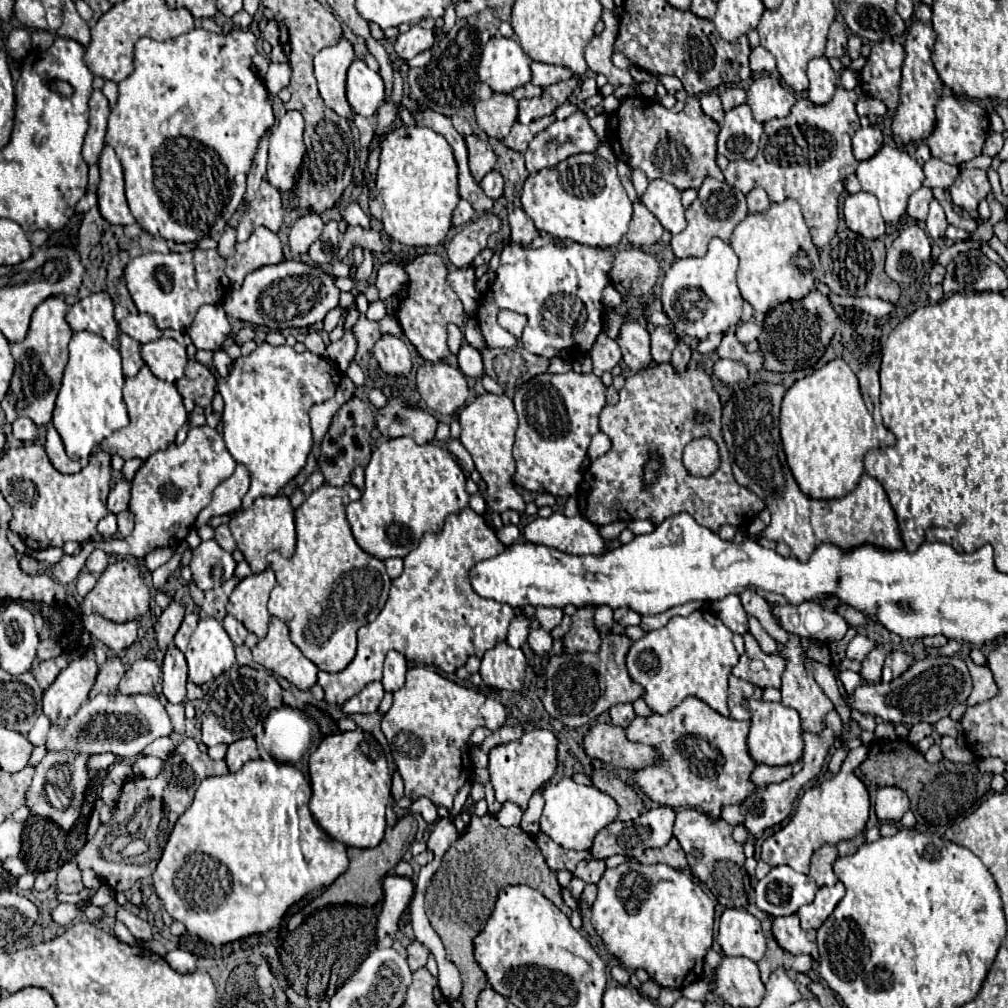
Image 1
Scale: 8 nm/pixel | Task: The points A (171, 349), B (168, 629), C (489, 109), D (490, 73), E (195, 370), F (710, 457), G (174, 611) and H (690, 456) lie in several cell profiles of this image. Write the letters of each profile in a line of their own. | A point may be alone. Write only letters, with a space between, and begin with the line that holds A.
A
B G
C
D
E
F H

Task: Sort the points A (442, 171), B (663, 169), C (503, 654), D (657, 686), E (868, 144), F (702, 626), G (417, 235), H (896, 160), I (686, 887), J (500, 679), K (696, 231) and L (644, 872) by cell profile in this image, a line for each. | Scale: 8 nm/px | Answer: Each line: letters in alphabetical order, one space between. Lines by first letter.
A G
B
C J
D F
E
H
I L
K

